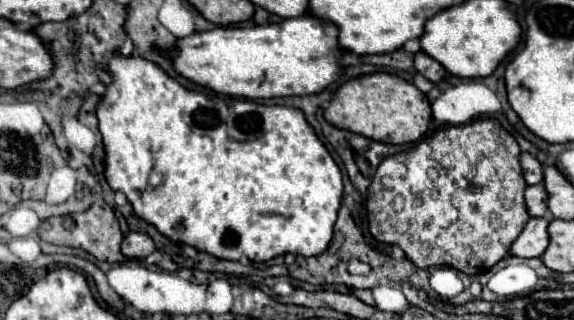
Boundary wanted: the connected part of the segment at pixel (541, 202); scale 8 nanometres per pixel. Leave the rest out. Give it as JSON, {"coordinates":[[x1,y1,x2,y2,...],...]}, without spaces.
{"coordinates":[[543,184,527,186,525,202,531,216,543,216,547,212,547,190]]}

